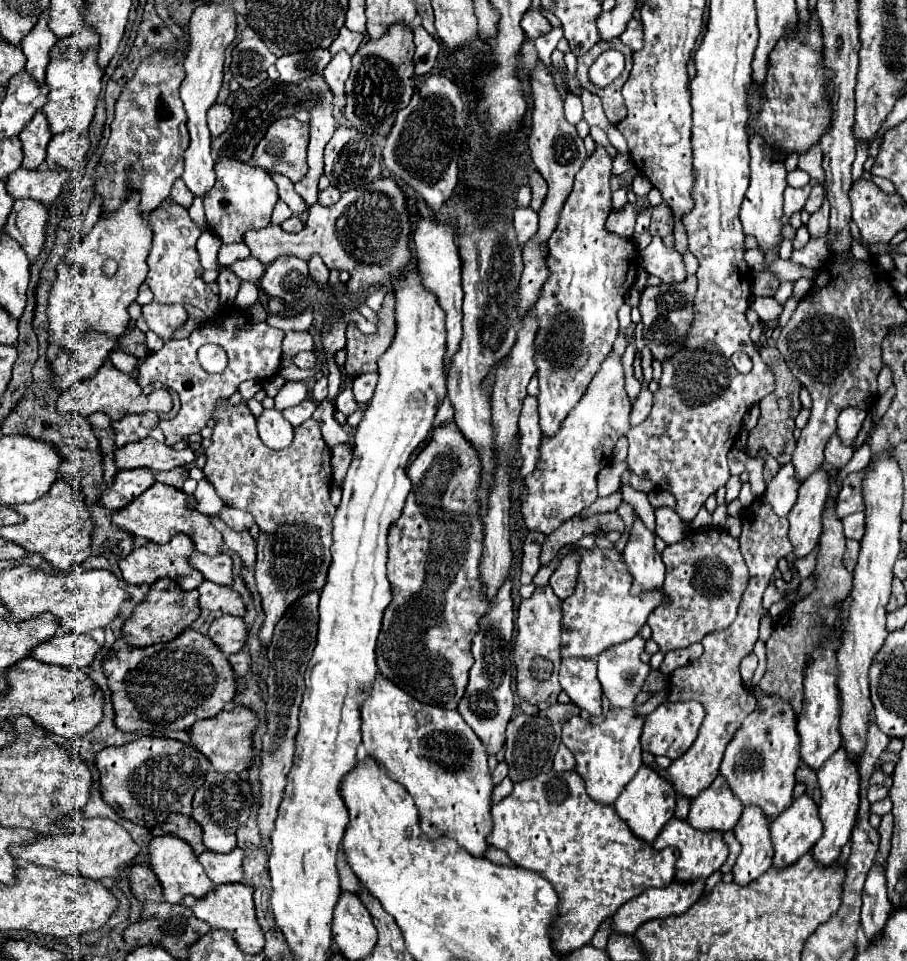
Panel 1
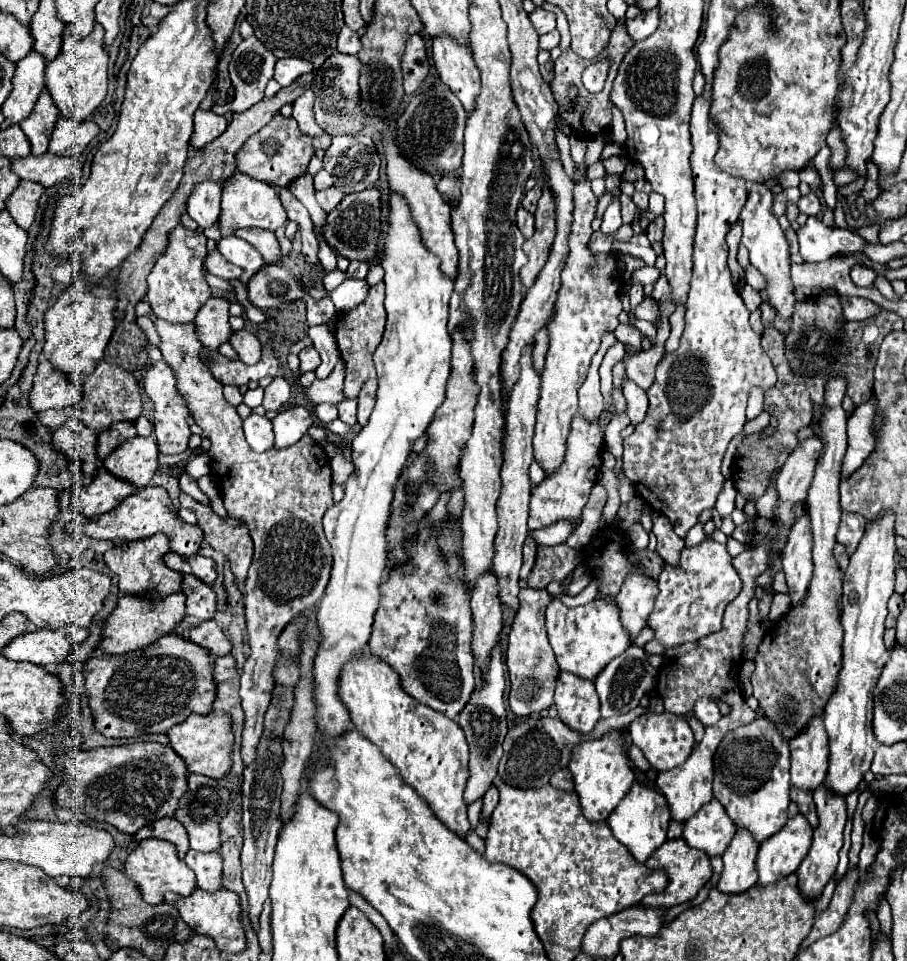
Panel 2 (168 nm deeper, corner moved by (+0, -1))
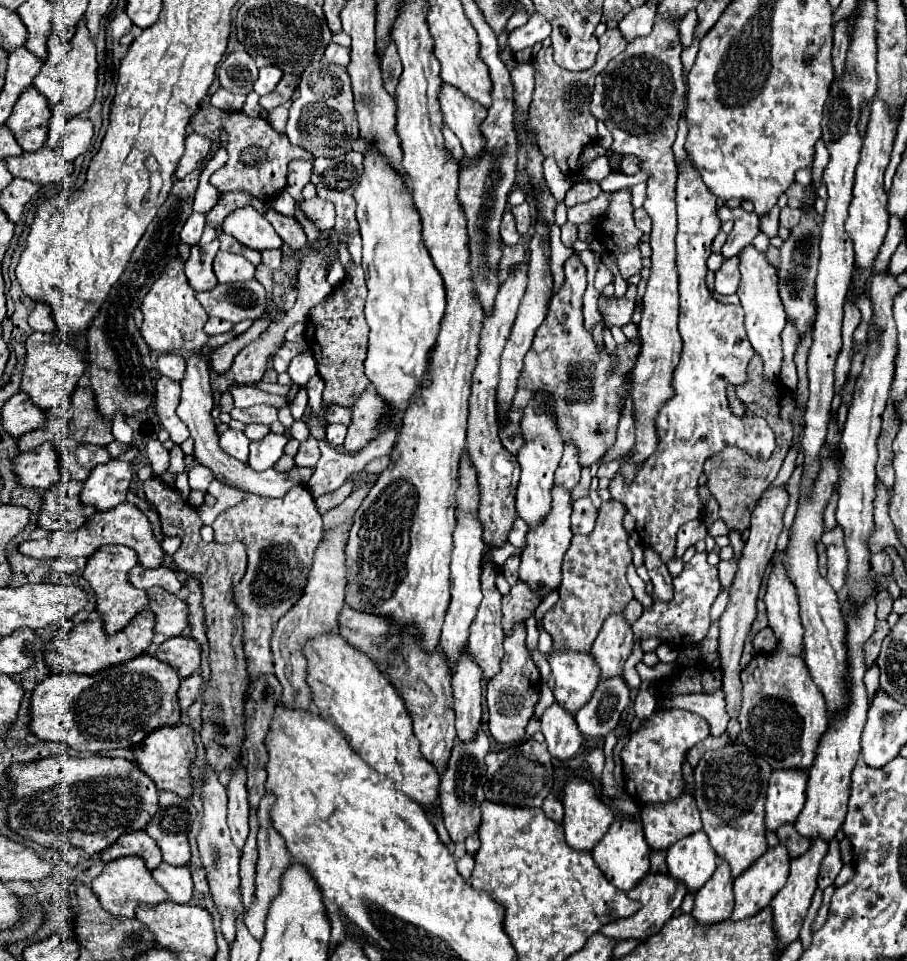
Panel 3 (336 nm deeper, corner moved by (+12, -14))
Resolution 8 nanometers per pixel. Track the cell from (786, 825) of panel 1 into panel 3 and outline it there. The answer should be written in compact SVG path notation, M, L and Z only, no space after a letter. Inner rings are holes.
M783 847L767 849L739 879L733 881L735 907L731 913L731 921L747 919L759 913L763 907L771 903L777 891L785 885L789 875L789 859Z

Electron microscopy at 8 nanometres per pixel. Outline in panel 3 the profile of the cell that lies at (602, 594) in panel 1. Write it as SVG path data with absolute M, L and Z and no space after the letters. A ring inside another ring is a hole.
M557 653L549 655L551 677L547 681L555 701L571 715L575 715L585 703L589 703L597 683L599 667L591 659L591 653Z

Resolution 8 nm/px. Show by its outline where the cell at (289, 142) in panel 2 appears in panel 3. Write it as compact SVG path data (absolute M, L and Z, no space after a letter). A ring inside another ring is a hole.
M205 99L199 107L199 111L191 117L191 127L195 133L207 137L213 143L221 143L221 131L227 131L227 153L229 161L217 169L209 183L217 187L219 193L229 193L229 191L247 191L249 195L269 201L275 193L283 191L287 187L287 165L293 159L313 159L305 149L295 147L289 143L287 135L277 133L265 119L261 117L249 117L243 111L221 111Z

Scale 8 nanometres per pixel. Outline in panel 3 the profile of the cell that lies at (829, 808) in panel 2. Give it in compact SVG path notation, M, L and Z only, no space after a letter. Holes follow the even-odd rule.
M811 843L811 851L807 851L807 855L803 855L803 859L793 859L791 861L791 873L789 873L785 887L771 901L775 935L777 935L779 943L783 943L783 945L793 943L799 935L799 929L801 929L803 919L807 915L807 909L811 905L811 897L817 889L817 875L819 875L819 867L821 867L825 853L827 853L827 843Z

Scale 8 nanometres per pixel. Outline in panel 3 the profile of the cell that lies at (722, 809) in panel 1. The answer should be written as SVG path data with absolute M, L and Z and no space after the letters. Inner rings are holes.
M697 831L687 839L679 839L675 847L667 849L667 873L681 881L689 893L699 891L717 867L717 855L707 843L707 835Z

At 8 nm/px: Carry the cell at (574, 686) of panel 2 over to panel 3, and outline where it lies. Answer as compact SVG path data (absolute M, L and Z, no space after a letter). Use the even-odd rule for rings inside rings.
M553 703L541 717L543 735L547 743L547 751L551 757L559 761L571 759L579 747L583 737L579 735L579 729L575 727L575 717L567 715L557 703Z

